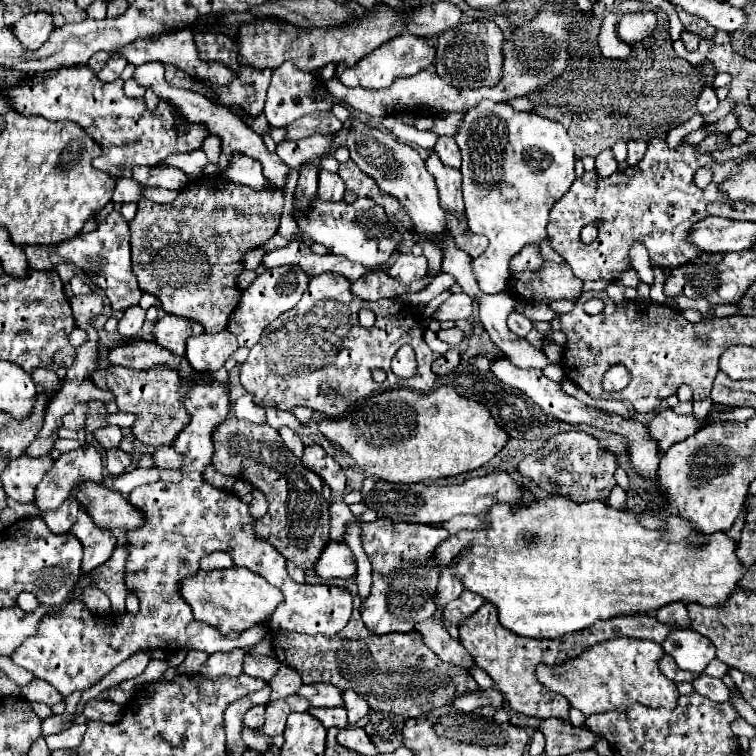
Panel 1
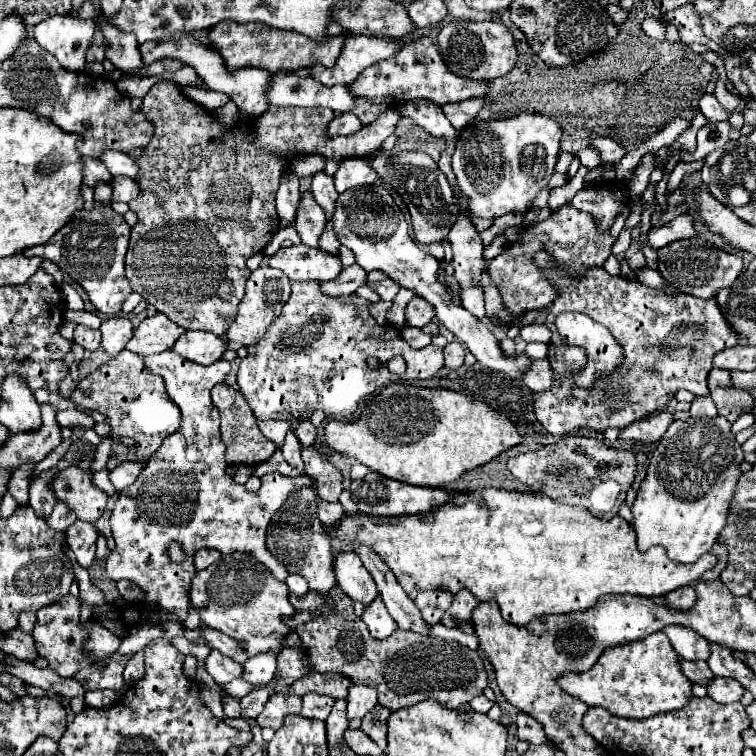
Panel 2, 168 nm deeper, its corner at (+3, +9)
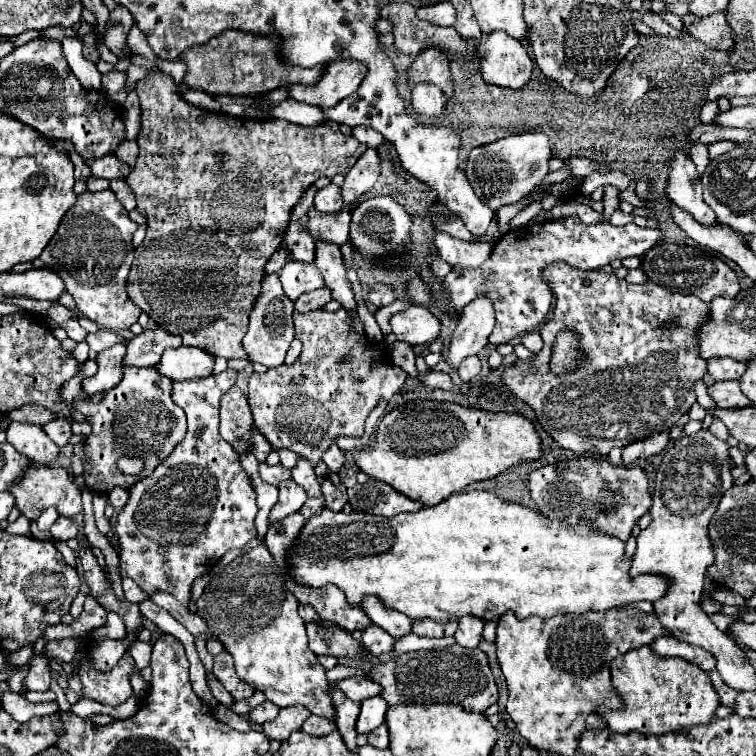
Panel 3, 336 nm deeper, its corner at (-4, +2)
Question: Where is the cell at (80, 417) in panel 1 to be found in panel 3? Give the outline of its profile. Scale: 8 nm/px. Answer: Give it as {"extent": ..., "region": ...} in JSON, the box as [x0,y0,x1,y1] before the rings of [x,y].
{"extent":[43,418,71,446],"region":[[[57,418],[57,420],[49,422],[49,424],[45,424],[43,430],[51,436],[51,440],[57,446],[67,446],[69,444],[69,438],[71,438],[71,422],[69,420]]]}

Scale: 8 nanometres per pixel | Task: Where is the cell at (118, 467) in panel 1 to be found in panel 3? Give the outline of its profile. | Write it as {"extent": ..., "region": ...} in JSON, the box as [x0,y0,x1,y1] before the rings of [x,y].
{"extent":[62,409,91,438],"region":[[[64,409],[62,411],[65,418],[71,422],[73,434],[80,435],[83,438],[86,438],[91,434],[91,425],[88,422],[86,422],[86,425],[80,424],[71,417],[69,409]]]}

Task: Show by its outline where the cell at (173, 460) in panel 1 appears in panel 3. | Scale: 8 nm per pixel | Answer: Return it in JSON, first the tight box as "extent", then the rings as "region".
{"extent":[109,488,129,512],"region":[[[115,488],[109,492],[109,500],[117,512],[127,504],[127,498],[129,498],[129,488]]]}

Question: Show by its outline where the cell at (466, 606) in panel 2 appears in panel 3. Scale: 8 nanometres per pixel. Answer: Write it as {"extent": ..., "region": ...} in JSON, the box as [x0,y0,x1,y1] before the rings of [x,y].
{"extent":[455,616,485,648],"region":[[[463,616],[459,618],[459,628],[455,632],[455,640],[463,648],[477,648],[481,642],[481,632],[483,632],[485,620],[479,620],[477,616]]]}

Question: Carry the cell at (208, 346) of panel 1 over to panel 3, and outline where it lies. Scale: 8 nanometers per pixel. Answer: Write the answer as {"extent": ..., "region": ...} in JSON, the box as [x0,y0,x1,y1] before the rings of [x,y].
{"extent":[157,346,215,380],"region":[[[195,346],[167,348],[167,352],[163,352],[157,364],[159,372],[171,380],[191,380],[211,376],[213,366],[215,356],[209,356],[209,352],[203,352],[203,348]]]}

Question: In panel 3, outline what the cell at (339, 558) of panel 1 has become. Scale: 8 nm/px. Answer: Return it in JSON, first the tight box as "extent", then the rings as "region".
{"extent":[363,596,411,638],"region":[[[367,596],[367,600],[363,600],[363,610],[391,636],[399,638],[411,632],[411,620],[407,616],[403,616],[401,612],[391,612],[391,608],[383,608],[383,604],[379,604],[379,600],[375,600],[373,596]]]}

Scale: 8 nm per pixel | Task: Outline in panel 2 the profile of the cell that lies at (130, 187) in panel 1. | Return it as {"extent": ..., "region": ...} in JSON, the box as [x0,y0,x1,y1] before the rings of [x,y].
{"extent":[82,159,112,185],"region":[[[82,159],[84,163],[84,169],[82,169],[82,175],[84,175],[84,183],[86,185],[94,185],[98,181],[104,181],[108,183],[112,179],[112,175],[108,173],[108,169],[104,169],[104,165],[100,165],[98,159]]]}

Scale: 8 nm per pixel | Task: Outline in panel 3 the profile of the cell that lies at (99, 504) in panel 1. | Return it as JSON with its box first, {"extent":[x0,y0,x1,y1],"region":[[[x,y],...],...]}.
{"extent":[11,466,83,520],"region":[[[31,466],[23,480],[11,488],[11,494],[15,496],[17,508],[21,514],[25,514],[29,520],[37,518],[45,508],[55,506],[61,516],[77,516],[83,514],[81,504],[81,488],[73,482],[73,474],[65,468],[51,468],[51,466]]]}

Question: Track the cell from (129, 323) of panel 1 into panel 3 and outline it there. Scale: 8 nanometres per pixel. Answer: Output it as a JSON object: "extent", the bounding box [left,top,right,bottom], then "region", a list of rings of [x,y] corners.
{"extent":[83,344,127,396],"region":[[[115,344],[115,348],[103,350],[97,354],[99,370],[93,378],[83,382],[83,390],[91,396],[97,392],[105,392],[119,384],[123,374],[123,356],[127,354],[127,344]]]}

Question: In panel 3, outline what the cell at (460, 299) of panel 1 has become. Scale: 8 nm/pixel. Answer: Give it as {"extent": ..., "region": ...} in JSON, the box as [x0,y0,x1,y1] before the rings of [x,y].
{"extent":[391,306,441,346],"region":[[[411,306],[405,312],[399,312],[391,318],[391,330],[397,340],[411,346],[429,344],[441,332],[441,322],[435,314],[427,312],[423,306]]]}

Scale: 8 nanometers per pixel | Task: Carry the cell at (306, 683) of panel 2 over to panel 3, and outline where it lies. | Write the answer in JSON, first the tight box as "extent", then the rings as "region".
{"extent":[329,676,379,702],"region":[[[351,676],[351,678],[345,678],[345,680],[337,680],[329,688],[339,688],[349,700],[355,700],[355,702],[361,702],[369,696],[379,694],[379,684],[375,684],[373,680],[361,678],[361,676]]]}

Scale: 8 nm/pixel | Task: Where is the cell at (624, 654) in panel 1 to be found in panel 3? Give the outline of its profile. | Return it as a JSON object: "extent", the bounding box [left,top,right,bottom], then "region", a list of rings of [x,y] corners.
{"extent":[603,646,719,736],"region":[[[649,646],[617,656],[611,662],[611,682],[621,698],[621,708],[603,712],[603,718],[613,732],[635,730],[657,736],[687,730],[695,724],[707,724],[719,704],[707,672],[675,656],[657,656]]]}

